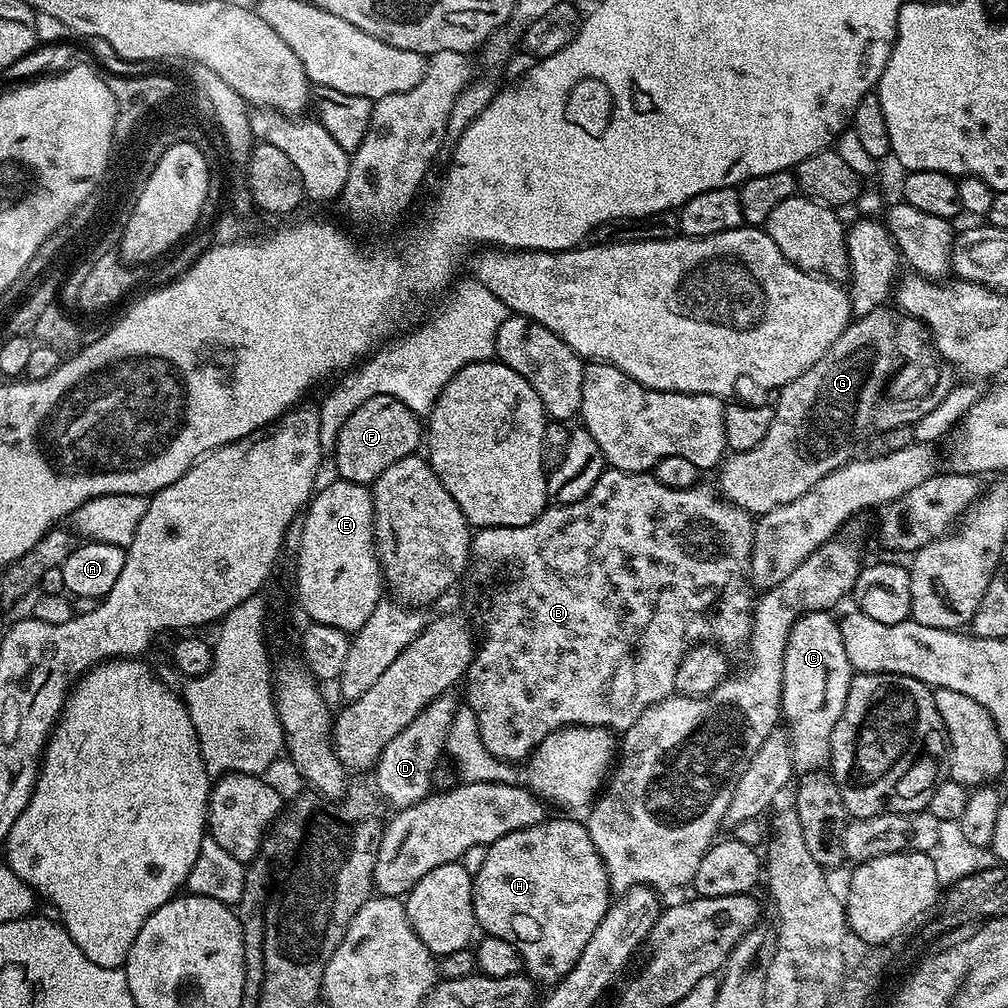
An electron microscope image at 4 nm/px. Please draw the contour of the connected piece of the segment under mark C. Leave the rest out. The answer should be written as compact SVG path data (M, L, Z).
M826 610L805 612L796 620L786 642L780 707L783 723L792 738L792 766L800 774L812 774L829 767L830 734L834 734L834 725L842 718L842 706L846 706L846 694L854 675L843 646L839 621L831 616Z

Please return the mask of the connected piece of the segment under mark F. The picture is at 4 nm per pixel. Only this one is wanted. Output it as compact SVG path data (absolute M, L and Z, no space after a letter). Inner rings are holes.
M375 396L362 402L362 406L358 406L358 410L354 410L350 418L346 418L334 445L335 475L355 484L371 486L382 474L382 470L387 470L394 466L394 462L413 455L419 449L416 448L419 444L422 444L421 417L411 412L402 402L398 402L398 398Z

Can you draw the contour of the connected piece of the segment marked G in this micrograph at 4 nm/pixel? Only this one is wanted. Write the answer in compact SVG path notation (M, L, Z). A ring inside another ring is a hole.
M881 306L873 310L872 313L866 314L860 319L853 319L848 325L848 329L838 338L838 342L834 342L834 346L830 346L830 350L818 362L814 362L814 366L810 366L810 370L806 370L806 374L798 374L798 378L794 378L794 382L790 382L785 388L779 389L780 396L774 403L772 408L772 421L770 422L770 430L766 430L766 438L762 438L762 442L758 442L758 446L754 446L754 450L746 450L745 452L732 452L719 465L718 473L720 472L720 484L718 483L719 495L725 500L736 504L739 508L745 508L747 512L753 514L763 514L774 510L778 506L786 506L790 502L794 502L794 498L802 498L802 494L806 494L806 490L810 490L822 478L826 478L826 474L830 474L836 468L847 464L849 460L857 455L856 447L864 440L864 435L867 434L868 428L873 427L876 409L882 403L882 397L885 394L885 389L888 387L889 381L893 377L893 373L899 371L908 361L915 361L920 355L919 352L924 348L924 340L929 339L930 333L924 326L924 321L907 316L905 312L900 311L895 306Z

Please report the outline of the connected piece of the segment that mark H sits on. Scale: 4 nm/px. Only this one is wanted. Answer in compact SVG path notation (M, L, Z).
M545 818L542 823L514 830L487 847L486 862L474 876L472 885L477 925L487 935L510 942L518 950L523 971L537 985L554 986L578 962L582 950L586 950L586 942L590 942L590 934L598 930L598 922L608 912L610 889L606 866L587 827L576 820Z

